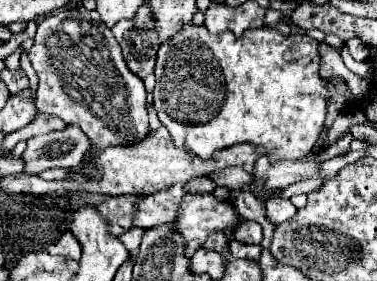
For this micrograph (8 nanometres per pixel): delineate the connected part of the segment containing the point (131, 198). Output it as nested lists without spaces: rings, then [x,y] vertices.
[[[116,195],[96,205],[96,209],[100,209],[100,213],[104,215],[104,219],[112,223],[112,229],[110,229],[112,235],[122,235],[132,227],[134,207],[142,197],[144,195],[120,195],[120,197]]]

